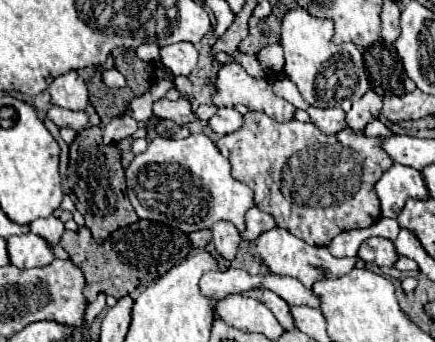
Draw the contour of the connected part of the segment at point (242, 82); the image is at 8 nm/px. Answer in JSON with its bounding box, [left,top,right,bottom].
[212,63,296,123]

